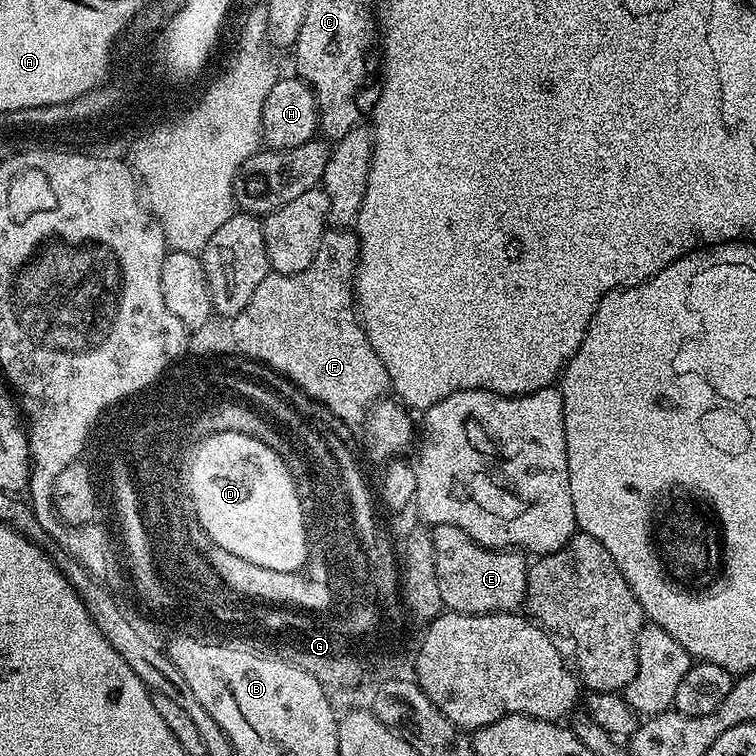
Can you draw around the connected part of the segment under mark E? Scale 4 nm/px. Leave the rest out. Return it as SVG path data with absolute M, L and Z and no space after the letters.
M437 524L431 529L434 562L442 605L467 616L485 616L491 612L516 612L524 603L528 589L528 565L519 550L493 550L476 544L458 526Z

